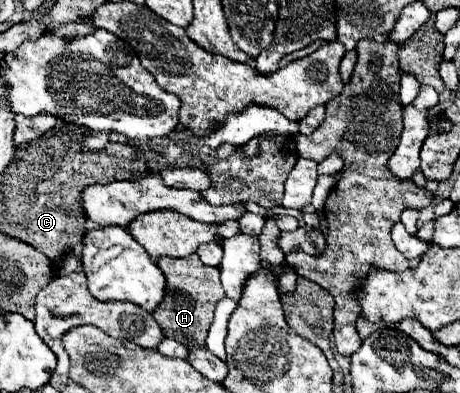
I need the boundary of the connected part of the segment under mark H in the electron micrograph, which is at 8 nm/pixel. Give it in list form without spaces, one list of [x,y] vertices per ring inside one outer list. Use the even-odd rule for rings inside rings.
[[[191,253],[189,257],[161,257],[157,265],[167,277],[167,293],[165,293],[165,301],[161,301],[157,311],[153,311],[155,321],[163,329],[165,337],[175,339],[183,345],[191,341],[195,343],[195,347],[205,347],[205,337],[215,317],[215,307],[225,297],[225,291],[221,287],[219,267],[205,265],[197,253]],[[175,293],[187,297],[173,297]]]

